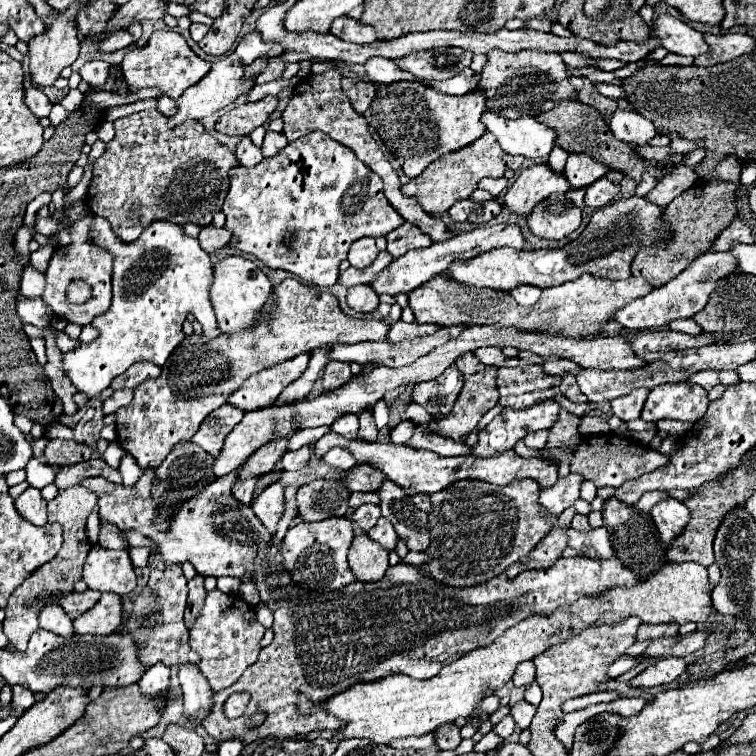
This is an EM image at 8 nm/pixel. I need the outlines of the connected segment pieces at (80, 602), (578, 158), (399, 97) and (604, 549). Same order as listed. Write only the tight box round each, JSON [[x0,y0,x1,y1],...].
[[60,589,102,619],[564,153,608,189],[370,81,486,177],[566,527,614,559]]

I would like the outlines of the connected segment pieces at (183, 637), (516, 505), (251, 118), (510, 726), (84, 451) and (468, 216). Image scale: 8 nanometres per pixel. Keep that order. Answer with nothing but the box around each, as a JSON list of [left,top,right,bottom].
[[124,565,198,667],[418,479,558,587],[214,97,278,135],[492,715,514,737],[44,439,92,467],[448,199,500,225]]

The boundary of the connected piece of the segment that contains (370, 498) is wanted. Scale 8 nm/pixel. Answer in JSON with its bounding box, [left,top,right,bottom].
[348,493,378,509]

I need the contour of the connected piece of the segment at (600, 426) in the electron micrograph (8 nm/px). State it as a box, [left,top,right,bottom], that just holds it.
[578,415,610,437]

